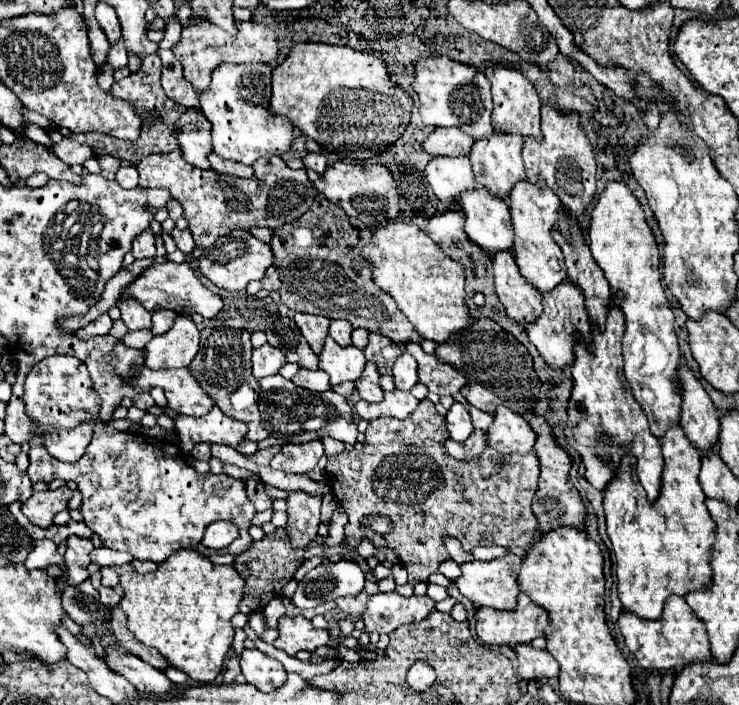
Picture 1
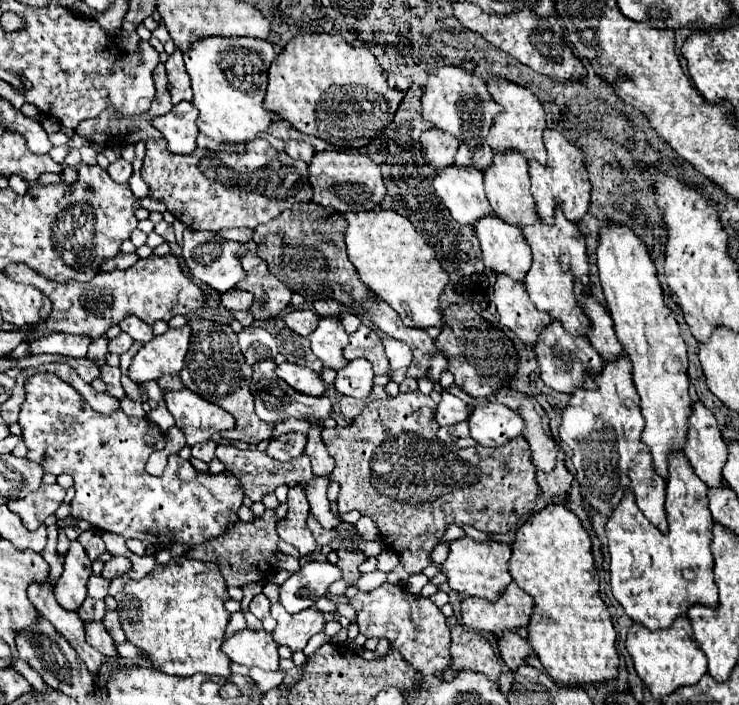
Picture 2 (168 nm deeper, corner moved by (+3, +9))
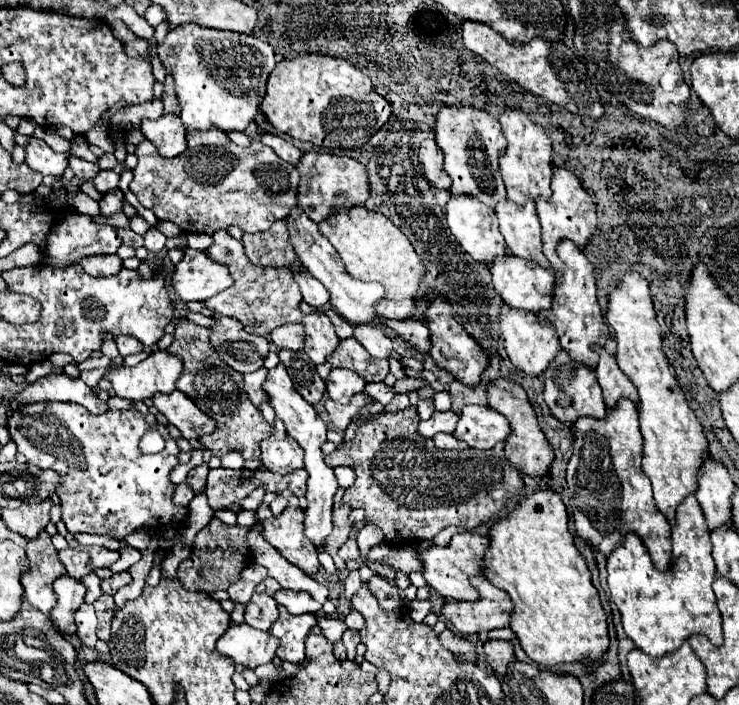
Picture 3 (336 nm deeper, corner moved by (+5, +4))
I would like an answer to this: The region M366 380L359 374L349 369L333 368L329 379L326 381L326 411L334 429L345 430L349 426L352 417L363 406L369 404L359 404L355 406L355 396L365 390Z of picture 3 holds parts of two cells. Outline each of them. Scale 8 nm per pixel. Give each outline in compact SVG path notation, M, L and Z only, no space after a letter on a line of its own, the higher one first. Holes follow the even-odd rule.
M333 368L326 381L326 397L335 402L350 404L353 396L365 390L366 380L349 369Z
M355 398L352 399L350 404L341 405L334 400L326 399L326 411L328 413L329 420L332 423L334 429L345 430L349 426L349 422L352 417L357 415L357 412L363 406L369 406L369 404L361 404L361 400L359 400L359 404L355 406Z

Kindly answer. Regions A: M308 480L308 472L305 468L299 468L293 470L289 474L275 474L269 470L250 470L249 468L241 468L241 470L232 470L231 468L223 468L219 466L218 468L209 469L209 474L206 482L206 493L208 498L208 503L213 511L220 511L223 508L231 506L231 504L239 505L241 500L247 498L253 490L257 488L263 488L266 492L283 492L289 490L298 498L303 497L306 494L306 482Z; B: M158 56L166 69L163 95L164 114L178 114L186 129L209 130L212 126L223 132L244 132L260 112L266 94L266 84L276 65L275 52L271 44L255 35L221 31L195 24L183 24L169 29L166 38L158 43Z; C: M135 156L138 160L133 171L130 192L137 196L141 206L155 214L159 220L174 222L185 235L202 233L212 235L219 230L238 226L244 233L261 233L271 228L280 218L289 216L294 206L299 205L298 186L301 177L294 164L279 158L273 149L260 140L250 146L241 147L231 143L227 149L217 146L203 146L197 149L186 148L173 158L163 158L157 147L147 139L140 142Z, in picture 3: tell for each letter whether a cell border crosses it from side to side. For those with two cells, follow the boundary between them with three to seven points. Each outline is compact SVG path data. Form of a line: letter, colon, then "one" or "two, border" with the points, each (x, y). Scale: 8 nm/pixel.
A: one
B: two, border (167, 73), (173, 79), (173, 88), (177, 97), (177, 103), (180, 106), (180, 114)
C: one

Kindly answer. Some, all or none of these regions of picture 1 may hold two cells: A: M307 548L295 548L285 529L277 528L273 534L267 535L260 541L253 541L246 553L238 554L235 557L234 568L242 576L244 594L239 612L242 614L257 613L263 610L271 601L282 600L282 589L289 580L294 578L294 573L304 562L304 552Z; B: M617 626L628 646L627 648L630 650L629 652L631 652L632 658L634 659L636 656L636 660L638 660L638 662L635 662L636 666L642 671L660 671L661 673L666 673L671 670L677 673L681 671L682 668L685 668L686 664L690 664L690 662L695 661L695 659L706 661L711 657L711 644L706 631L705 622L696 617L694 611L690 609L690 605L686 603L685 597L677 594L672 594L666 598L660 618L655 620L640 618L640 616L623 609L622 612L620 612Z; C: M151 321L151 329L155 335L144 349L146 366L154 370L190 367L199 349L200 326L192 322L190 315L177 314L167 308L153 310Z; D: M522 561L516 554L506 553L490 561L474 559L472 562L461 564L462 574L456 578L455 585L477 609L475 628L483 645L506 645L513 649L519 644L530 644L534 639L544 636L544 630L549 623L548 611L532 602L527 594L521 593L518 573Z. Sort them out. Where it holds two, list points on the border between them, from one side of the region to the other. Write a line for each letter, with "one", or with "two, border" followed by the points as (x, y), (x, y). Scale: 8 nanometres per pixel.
A: one
B: one
C: two, border (177, 314), (168, 329), (155, 335)
D: two, border (521, 593), (513, 609), (498, 609), (491, 606), (481, 606), (477, 609)

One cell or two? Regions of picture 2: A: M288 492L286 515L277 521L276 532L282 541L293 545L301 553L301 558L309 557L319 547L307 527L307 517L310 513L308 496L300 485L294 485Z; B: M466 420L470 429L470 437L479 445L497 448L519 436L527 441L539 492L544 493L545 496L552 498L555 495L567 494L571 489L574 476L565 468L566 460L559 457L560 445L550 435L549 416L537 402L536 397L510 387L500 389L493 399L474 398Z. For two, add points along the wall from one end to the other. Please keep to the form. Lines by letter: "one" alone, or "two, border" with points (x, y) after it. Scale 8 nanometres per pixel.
A: one
B: two, border (493, 399), (511, 408), (520, 416), (523, 421), (521, 435)

